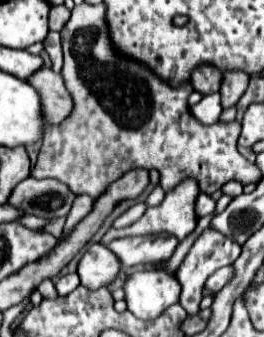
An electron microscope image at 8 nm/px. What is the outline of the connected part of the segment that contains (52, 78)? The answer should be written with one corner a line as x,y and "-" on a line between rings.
49,66
35,72
27,82
39,92
39,96
43,100
43,114
47,116
47,124
61,124
73,112
73,100
71,100
71,94
67,92
67,88
63,84
61,74
55,74

